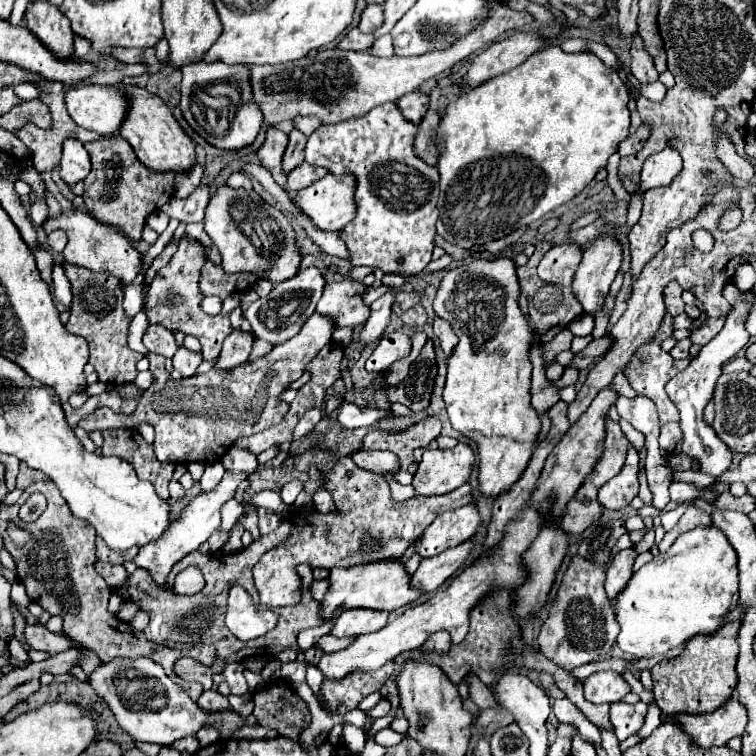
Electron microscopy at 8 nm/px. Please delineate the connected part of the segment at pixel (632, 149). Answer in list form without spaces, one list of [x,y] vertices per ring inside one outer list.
[[[642,123],[620,147],[618,147],[618,153],[624,157],[624,155],[632,155],[632,153],[638,153],[638,149],[644,147],[646,139],[650,137],[650,125]]]

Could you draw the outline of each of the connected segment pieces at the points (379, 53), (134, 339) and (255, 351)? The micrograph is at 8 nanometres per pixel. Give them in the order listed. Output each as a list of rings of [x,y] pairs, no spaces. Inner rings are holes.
[[[384,35],[384,37],[376,39],[372,49],[370,49],[370,53],[376,55],[376,57],[390,57],[392,51],[394,51],[394,47],[392,47],[392,37],[390,35]]]
[[[142,305],[141,311],[134,316],[129,327],[128,345],[137,352],[141,352],[144,356],[148,354],[148,350],[142,343],[142,337],[149,325],[145,305]]]
[[[254,339],[254,345],[252,345],[252,353],[248,357],[248,363],[262,357],[262,355],[268,355],[272,351],[272,347],[268,345],[268,341],[260,341],[260,339]]]

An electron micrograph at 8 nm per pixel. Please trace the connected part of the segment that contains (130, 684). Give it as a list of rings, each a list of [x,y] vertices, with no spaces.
[[[116,657],[116,661],[102,663],[94,669],[94,673],[90,675],[90,685],[96,695],[108,703],[110,711],[116,715],[118,725],[136,741],[172,745],[186,735],[196,735],[204,725],[214,725],[222,733],[222,737],[228,737],[240,725],[258,723],[253,715],[242,719],[236,711],[204,713],[178,685],[168,679],[164,669],[152,659]]]

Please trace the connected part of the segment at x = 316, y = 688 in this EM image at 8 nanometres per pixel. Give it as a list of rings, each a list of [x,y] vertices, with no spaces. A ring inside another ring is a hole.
[[[308,663],[308,675],[306,675],[306,681],[308,685],[312,687],[314,693],[320,693],[320,685],[322,685],[322,673],[318,671],[318,668],[313,663]]]

